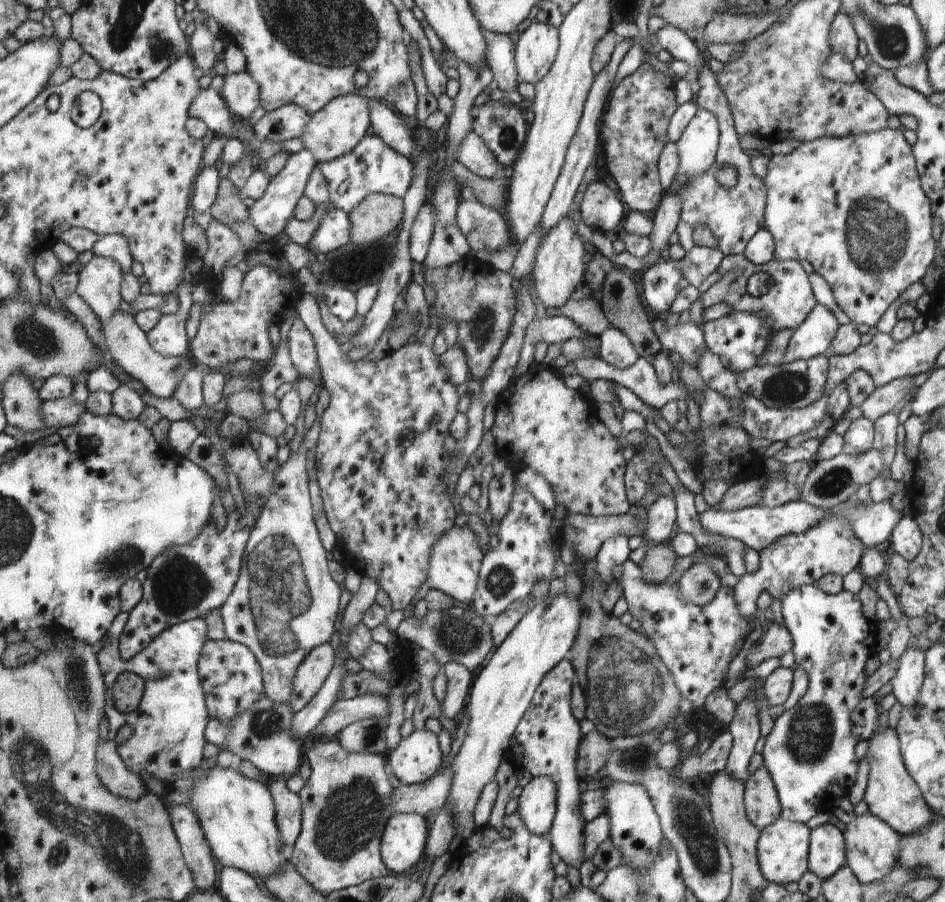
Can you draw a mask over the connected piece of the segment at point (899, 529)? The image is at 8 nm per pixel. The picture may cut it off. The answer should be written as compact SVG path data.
M914 515L900 518L886 546L906 562L912 562L919 556L923 546L923 531Z

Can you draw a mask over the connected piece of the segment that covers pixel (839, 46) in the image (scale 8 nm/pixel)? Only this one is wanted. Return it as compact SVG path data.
M839 12L831 26L832 54L844 54L848 62L854 62L858 56L858 36L850 16Z

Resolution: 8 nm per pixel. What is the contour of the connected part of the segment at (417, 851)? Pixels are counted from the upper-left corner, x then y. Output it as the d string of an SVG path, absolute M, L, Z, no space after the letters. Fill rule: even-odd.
M416 813L392 814L392 822L388 822L388 830L384 830L384 862L388 862L388 870L396 875L414 868L427 850L428 822Z

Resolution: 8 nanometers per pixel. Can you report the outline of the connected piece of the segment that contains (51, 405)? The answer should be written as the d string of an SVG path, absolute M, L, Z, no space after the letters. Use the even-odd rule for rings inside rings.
M74 396L55 401L45 401L42 406L44 420L49 427L76 426L82 420L82 414L88 411L86 403L78 402Z

